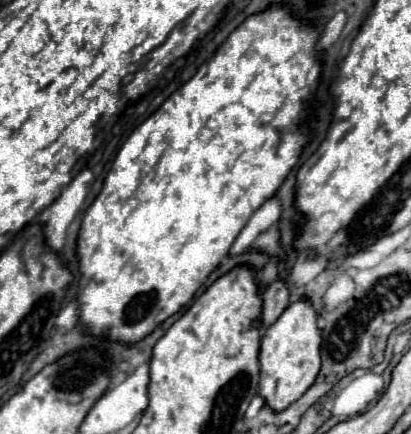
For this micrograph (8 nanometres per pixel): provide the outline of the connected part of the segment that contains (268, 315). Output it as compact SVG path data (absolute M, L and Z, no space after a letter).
M275 281L267 287L267 291L263 293L263 313L261 313L261 329L267 329L269 325L273 325L279 315L285 311L287 303L289 303L289 289L281 283Z

